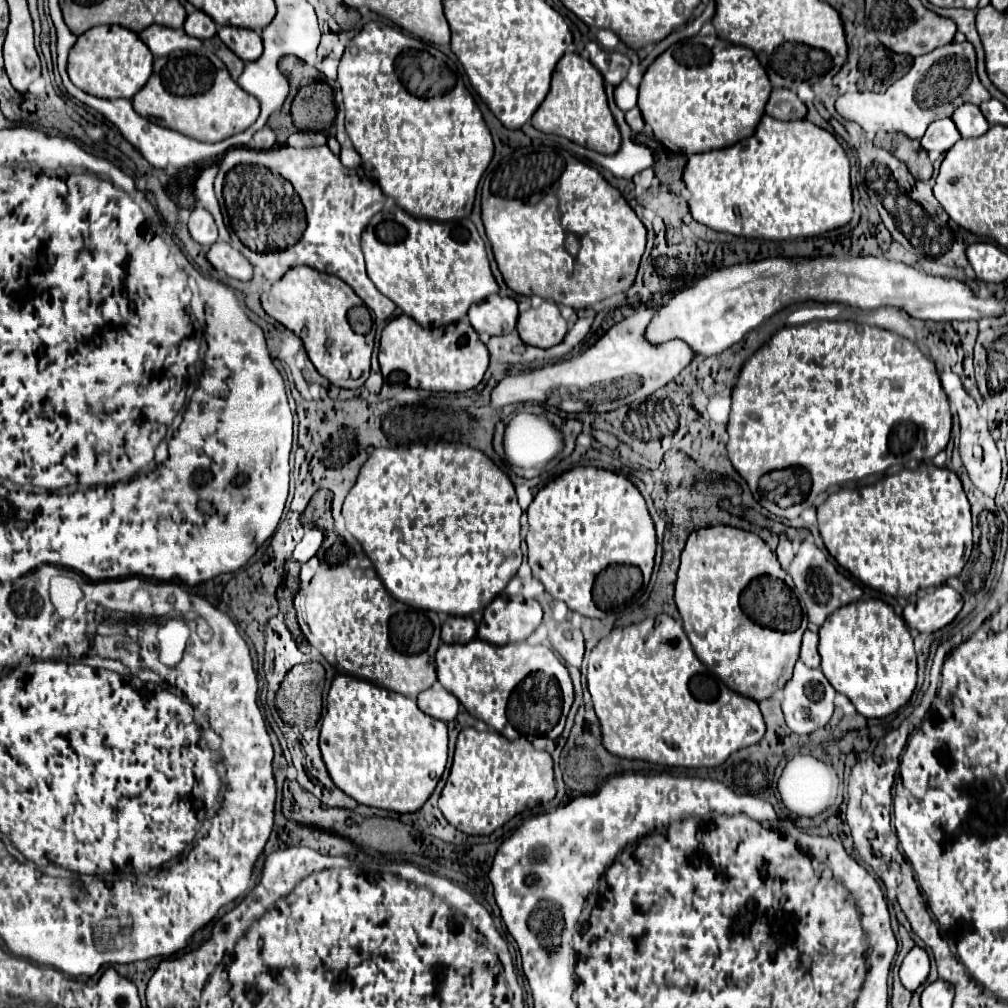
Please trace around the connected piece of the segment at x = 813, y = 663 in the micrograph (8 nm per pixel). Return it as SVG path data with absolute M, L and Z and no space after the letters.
M812 631L804 633L801 642L800 660L804 661L809 668L818 669L820 667L820 655L818 655L818 635Z

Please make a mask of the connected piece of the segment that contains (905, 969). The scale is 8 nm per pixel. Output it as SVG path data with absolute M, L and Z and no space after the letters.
M914 947L902 961L900 981L908 991L916 991L920 985L926 983L928 975L930 975L928 953L920 947Z

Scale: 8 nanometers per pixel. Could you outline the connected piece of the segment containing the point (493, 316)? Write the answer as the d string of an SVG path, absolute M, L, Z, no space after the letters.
M488 295L484 301L474 303L468 311L468 319L478 333L506 335L514 331L518 321L518 305L510 297Z

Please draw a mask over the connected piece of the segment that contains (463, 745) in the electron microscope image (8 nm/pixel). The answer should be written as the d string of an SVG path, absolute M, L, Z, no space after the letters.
M462 729L456 741L456 753L450 769L450 777L444 785L442 797L440 797L440 811L444 813L446 821L456 827L458 831L466 835L490 835L504 823L508 823L512 817L522 813L524 809L538 807L542 803L550 803L556 795L556 783L554 783L554 763L550 753L538 751L532 747L528 739L516 739L508 741L506 737L498 735L496 731L476 731L476 729Z

